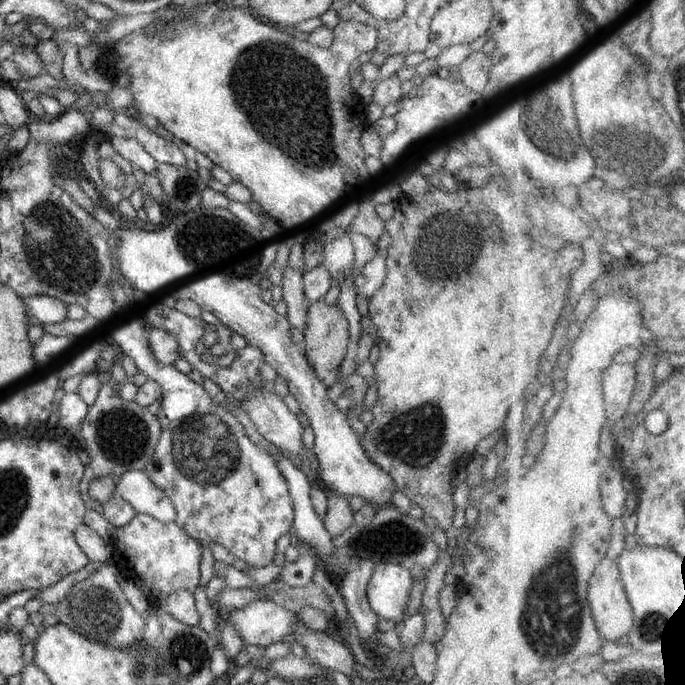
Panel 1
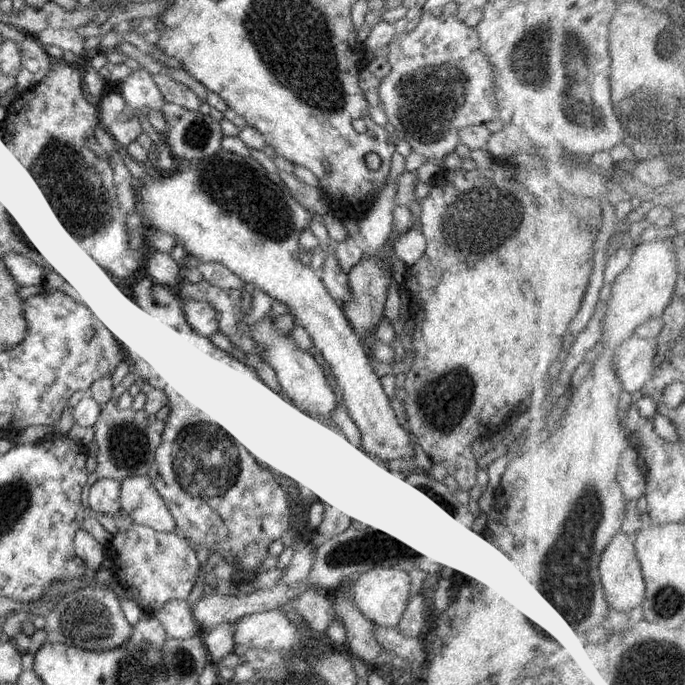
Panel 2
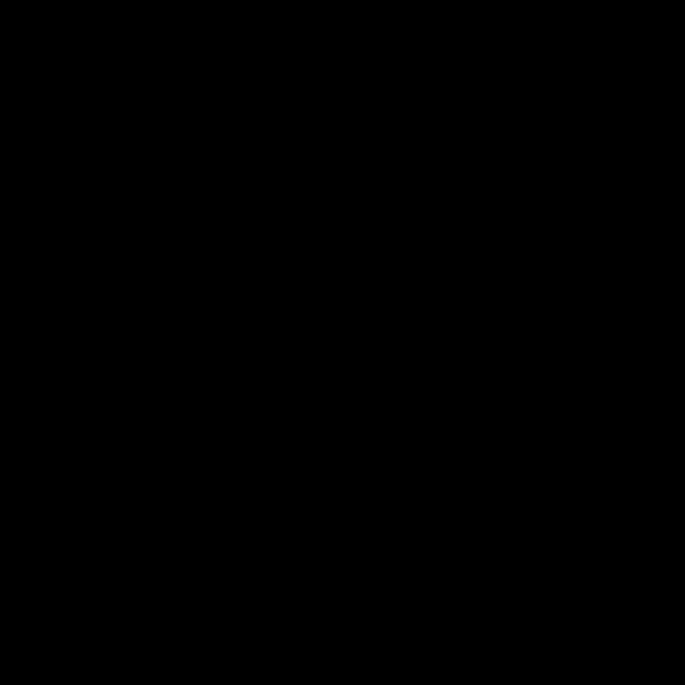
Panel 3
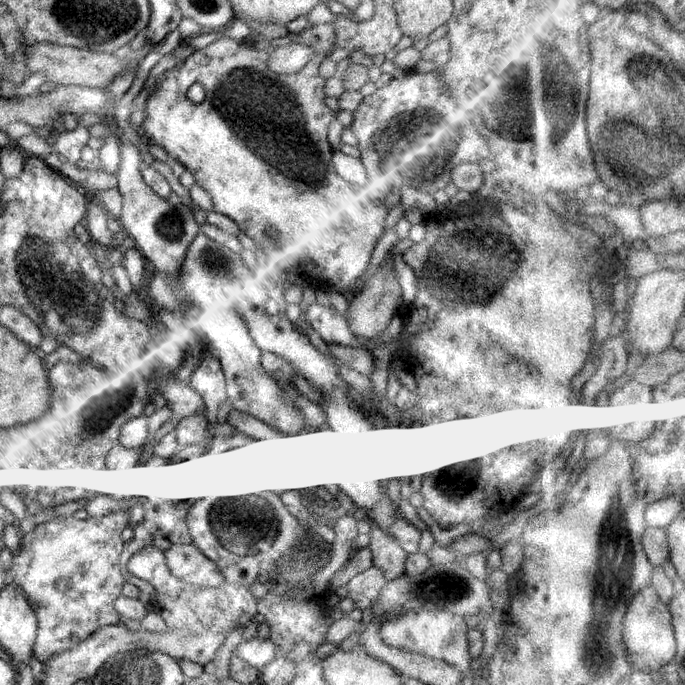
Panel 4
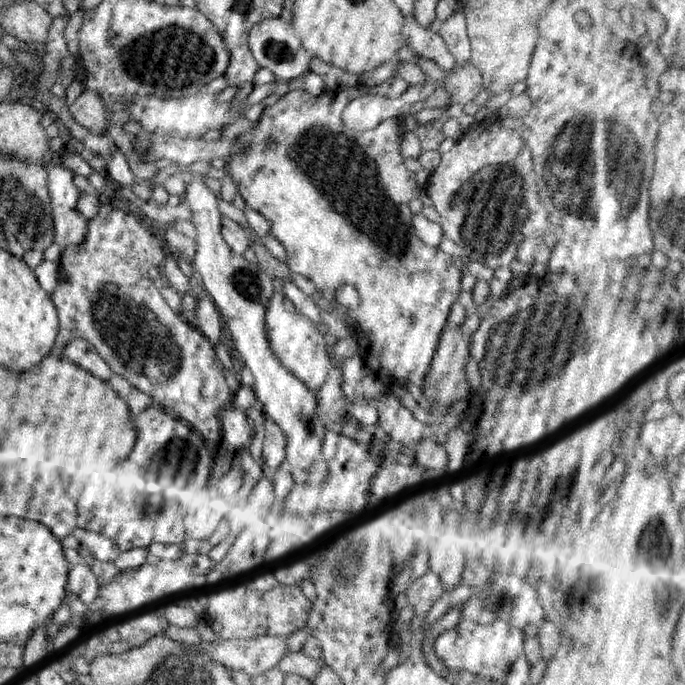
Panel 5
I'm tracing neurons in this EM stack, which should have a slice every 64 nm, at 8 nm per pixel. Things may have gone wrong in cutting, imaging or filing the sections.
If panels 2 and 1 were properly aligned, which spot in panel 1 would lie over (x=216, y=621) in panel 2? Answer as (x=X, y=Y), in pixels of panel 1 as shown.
(x=227, y=608)

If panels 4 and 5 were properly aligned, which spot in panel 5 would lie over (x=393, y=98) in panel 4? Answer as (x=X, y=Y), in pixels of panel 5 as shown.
(x=471, y=156)

